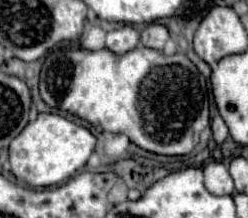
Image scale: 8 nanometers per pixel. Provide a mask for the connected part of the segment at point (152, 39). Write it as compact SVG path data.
M151 22L141 30L141 44L147 48L163 50L167 38L169 38L169 30L157 22Z

